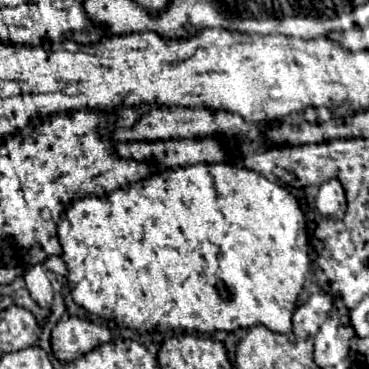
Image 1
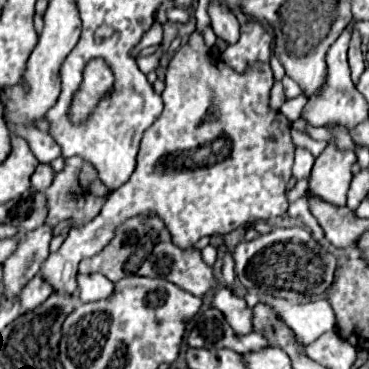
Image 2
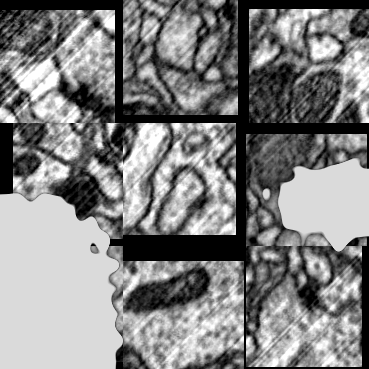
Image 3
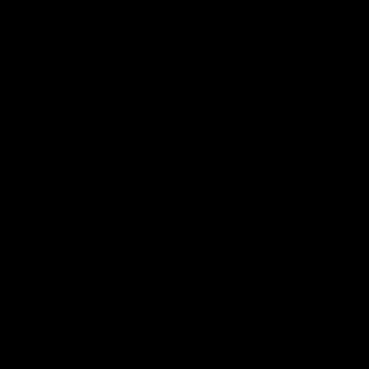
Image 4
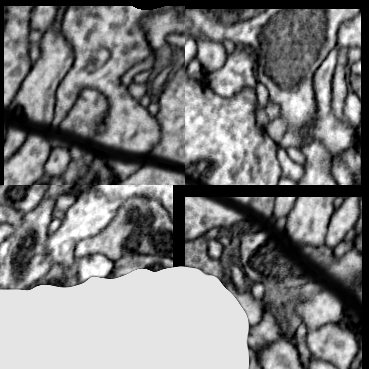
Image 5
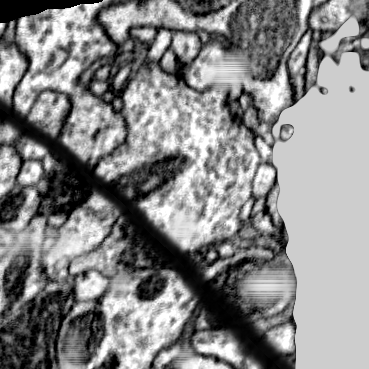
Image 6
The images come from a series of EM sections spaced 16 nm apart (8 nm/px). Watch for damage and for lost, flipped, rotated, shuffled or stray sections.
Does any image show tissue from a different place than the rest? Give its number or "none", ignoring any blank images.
1

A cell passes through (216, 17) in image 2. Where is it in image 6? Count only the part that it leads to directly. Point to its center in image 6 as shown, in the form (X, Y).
(187, 45)

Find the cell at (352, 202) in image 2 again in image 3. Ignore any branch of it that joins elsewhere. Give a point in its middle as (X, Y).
(208, 50)

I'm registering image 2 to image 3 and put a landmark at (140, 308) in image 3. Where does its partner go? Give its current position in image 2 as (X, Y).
(164, 173)

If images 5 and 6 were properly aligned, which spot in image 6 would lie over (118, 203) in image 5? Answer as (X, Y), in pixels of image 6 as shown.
(110, 218)

